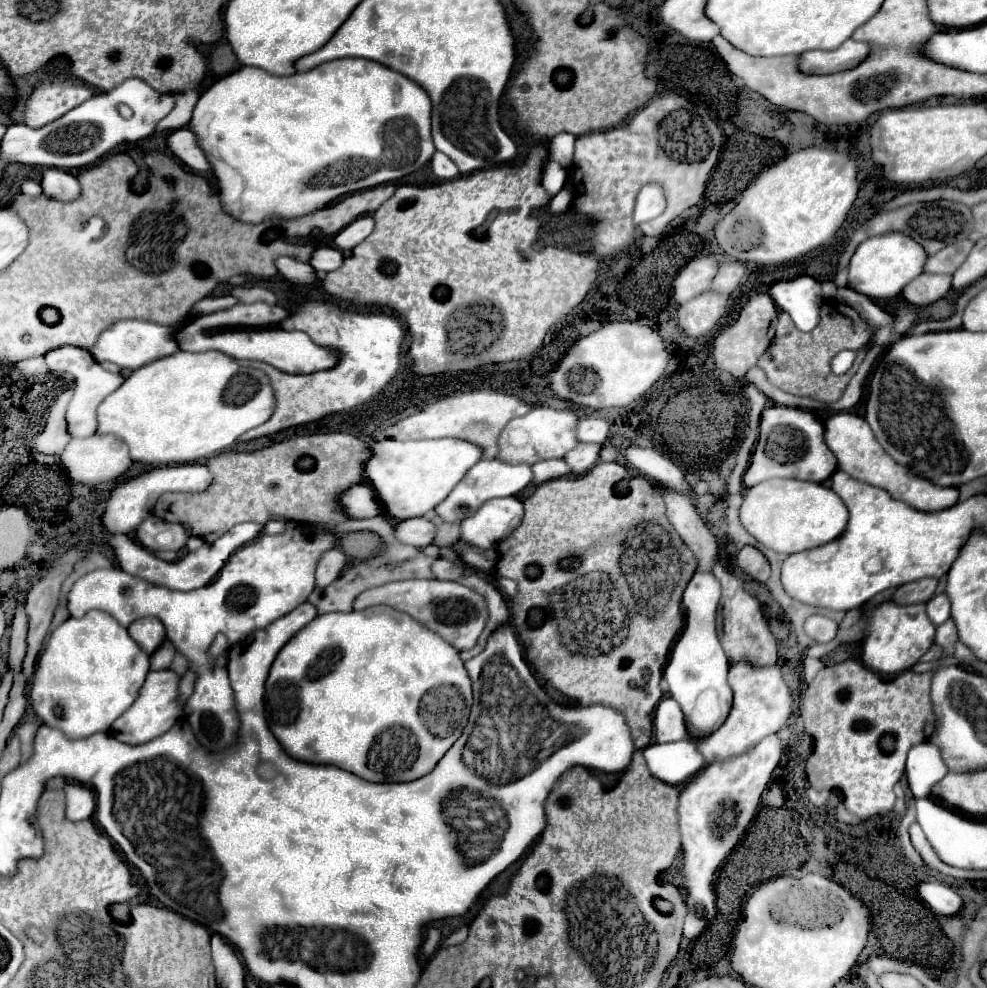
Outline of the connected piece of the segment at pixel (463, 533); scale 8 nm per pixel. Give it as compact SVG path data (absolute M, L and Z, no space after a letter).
M504 497L504 499L490 499L484 503L474 515L460 523L460 539L468 543L476 543L480 549L494 549L500 541L504 541L512 531L516 531L522 523L522 501L518 497Z

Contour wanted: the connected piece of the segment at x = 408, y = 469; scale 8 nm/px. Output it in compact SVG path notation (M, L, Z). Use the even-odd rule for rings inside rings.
M384 439L384 441L374 441L370 445L372 457L366 463L366 477L372 481L372 487L376 489L378 497L382 499L386 511L394 519L408 519L408 517L422 517L430 509L434 509L438 503L442 503L448 497L448 491L452 491L464 475L480 461L482 457L482 447L464 439L432 439L432 441L394 441L394 439Z

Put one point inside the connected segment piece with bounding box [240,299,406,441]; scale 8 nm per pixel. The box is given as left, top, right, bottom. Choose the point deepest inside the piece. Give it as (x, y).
(370, 344)

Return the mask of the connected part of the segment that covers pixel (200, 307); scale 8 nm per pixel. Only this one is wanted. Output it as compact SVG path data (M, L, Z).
M224 295L224 297L206 297L202 301L198 301L194 307L192 307L192 315L204 315L204 313L214 313L214 311L220 311L220 309L228 309L232 307L234 303L238 303L234 297L230 295Z

